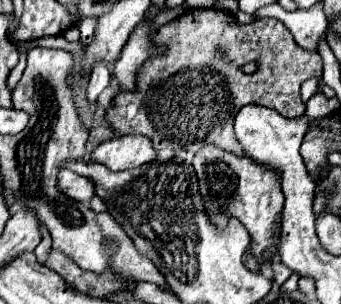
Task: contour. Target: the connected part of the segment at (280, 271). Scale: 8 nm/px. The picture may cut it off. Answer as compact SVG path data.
M279 260L277 262L273 262L273 278L271 278L271 282L275 284L275 286L281 286L289 276L291 276L291 270L285 266L285 264L281 264Z

